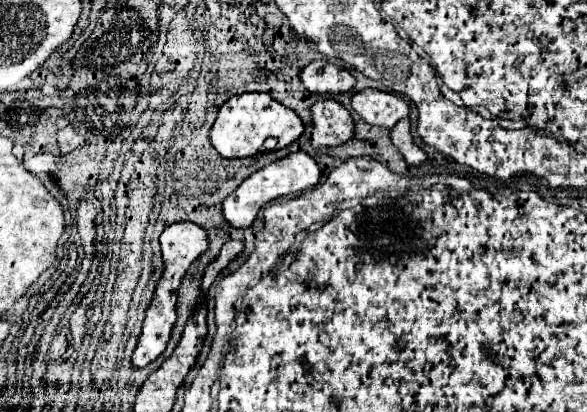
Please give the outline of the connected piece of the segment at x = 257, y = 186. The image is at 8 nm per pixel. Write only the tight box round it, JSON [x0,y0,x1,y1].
[222,151,320,227]

